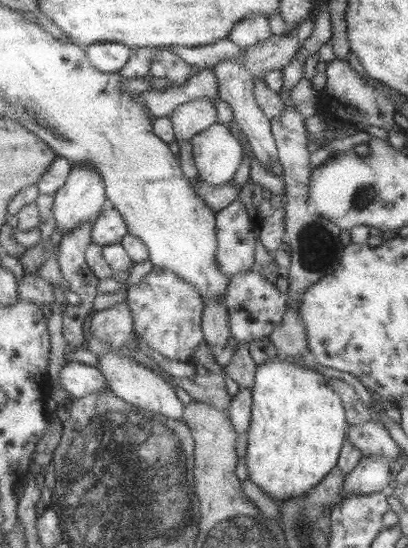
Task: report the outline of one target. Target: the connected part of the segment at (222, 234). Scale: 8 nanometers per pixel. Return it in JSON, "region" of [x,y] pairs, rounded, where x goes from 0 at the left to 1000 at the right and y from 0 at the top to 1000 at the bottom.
{"region":[[[586,363],[551,381],[529,387],[534,392],[537,487],[551,502],[605,496],[625,480],[627,405],[615,400],[610,381]]]}

